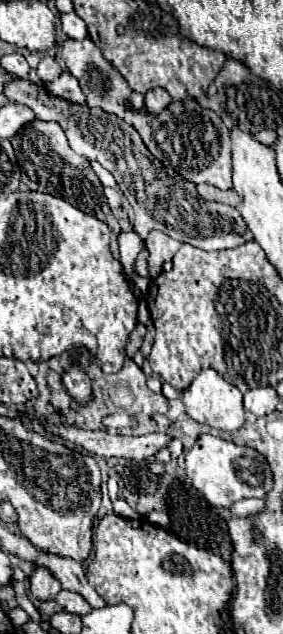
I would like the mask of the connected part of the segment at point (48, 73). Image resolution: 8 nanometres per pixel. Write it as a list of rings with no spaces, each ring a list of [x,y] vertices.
[[[44,55],[42,61],[40,61],[40,65],[36,67],[36,73],[38,73],[38,77],[40,77],[42,81],[54,81],[54,79],[60,77],[62,67],[60,67],[50,55]]]

